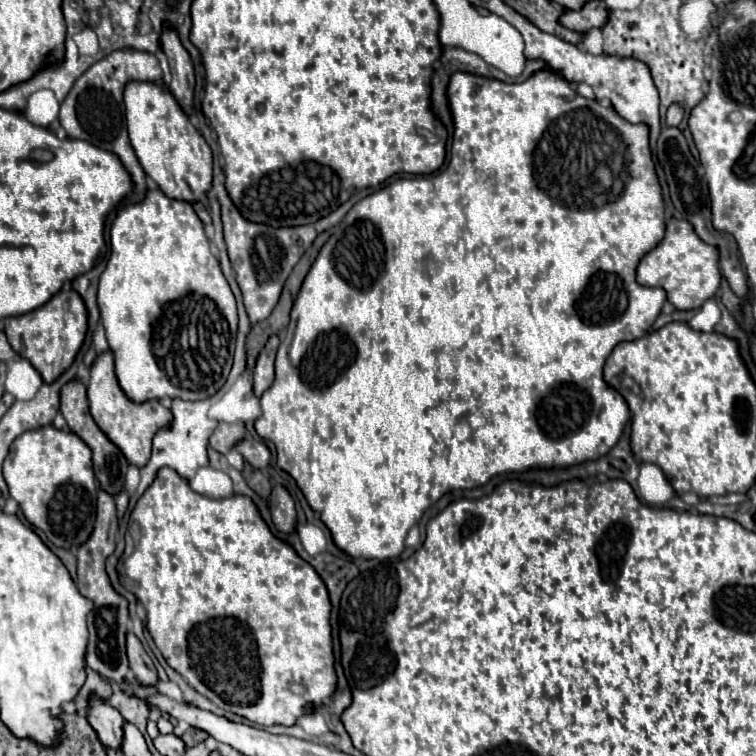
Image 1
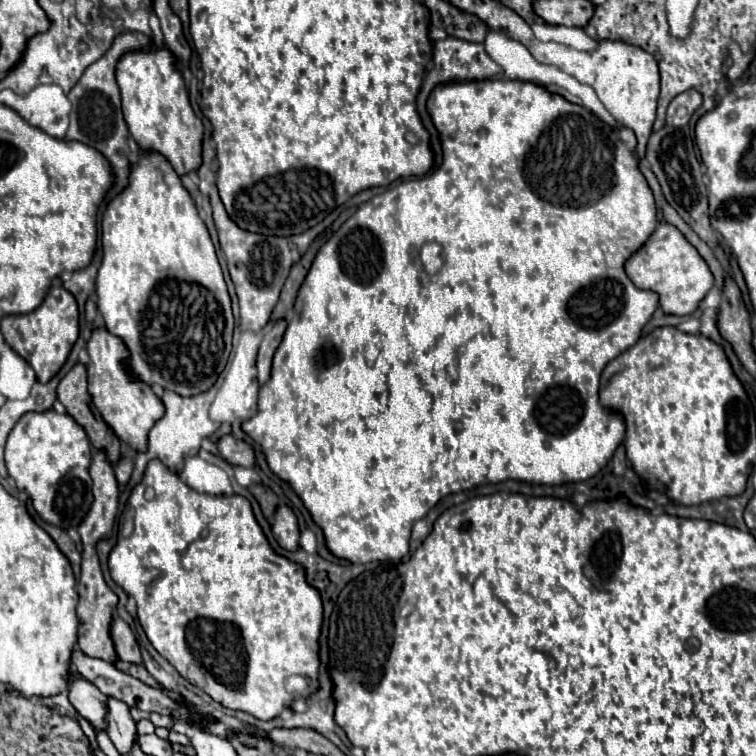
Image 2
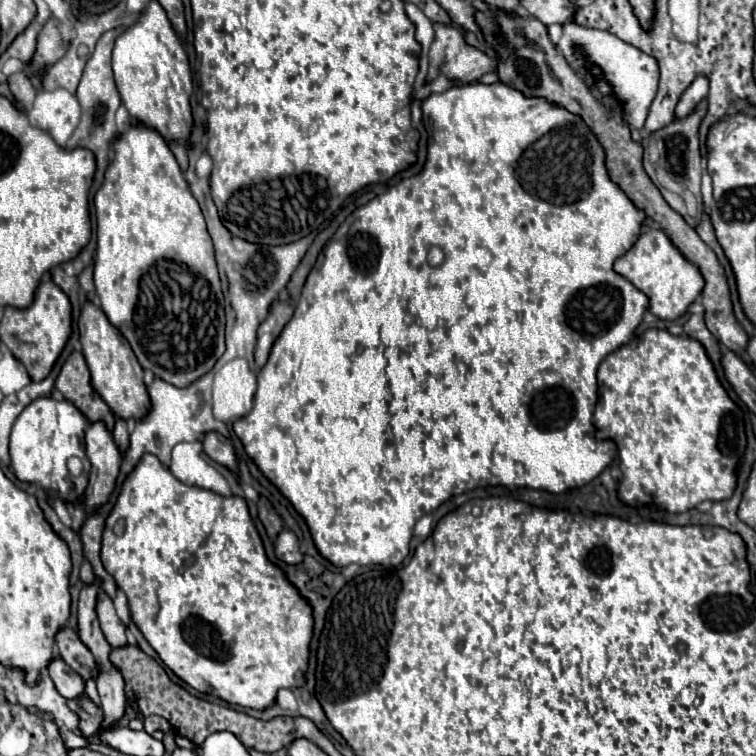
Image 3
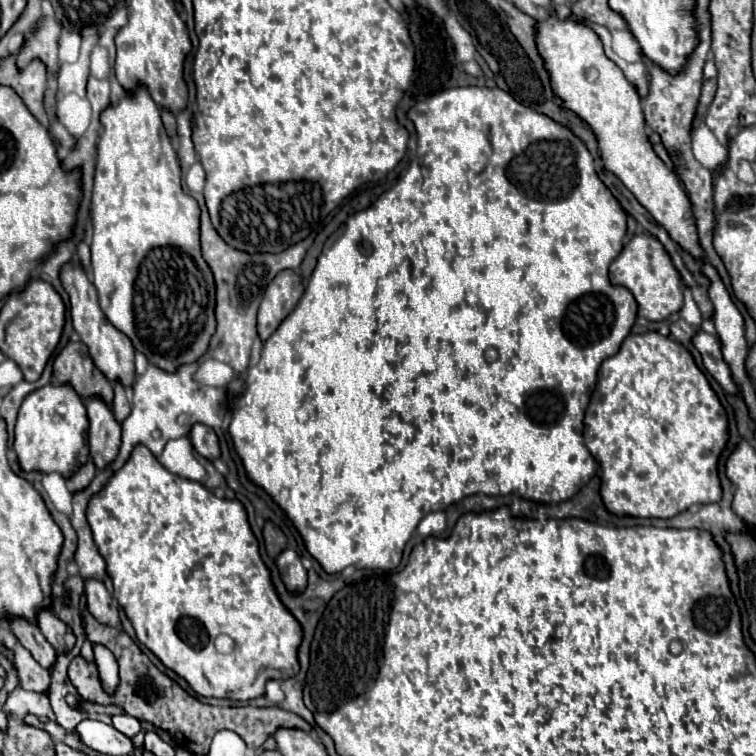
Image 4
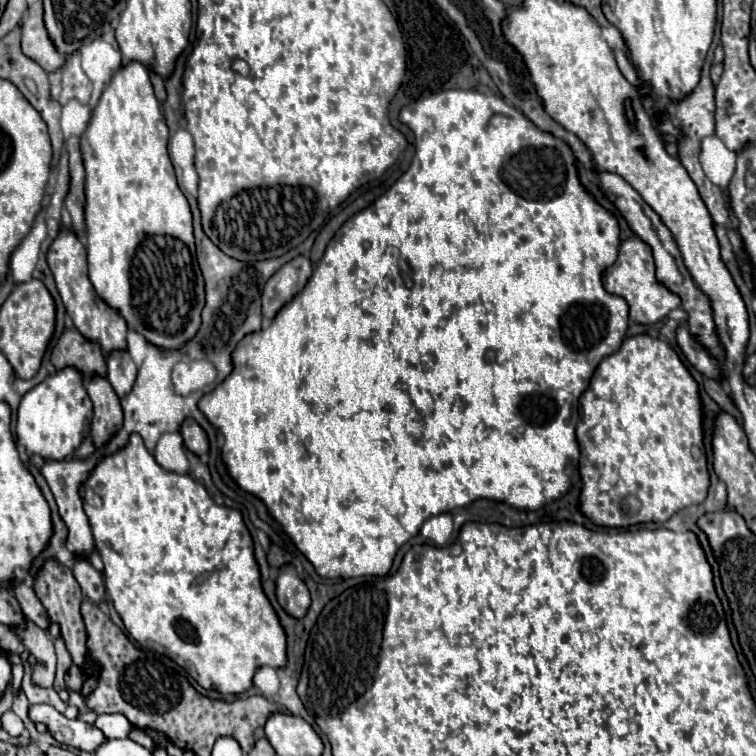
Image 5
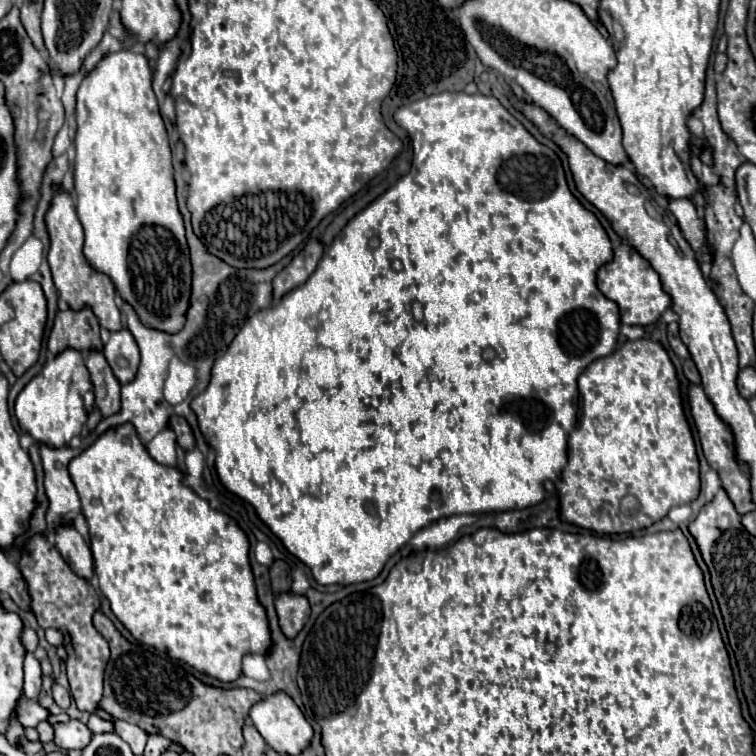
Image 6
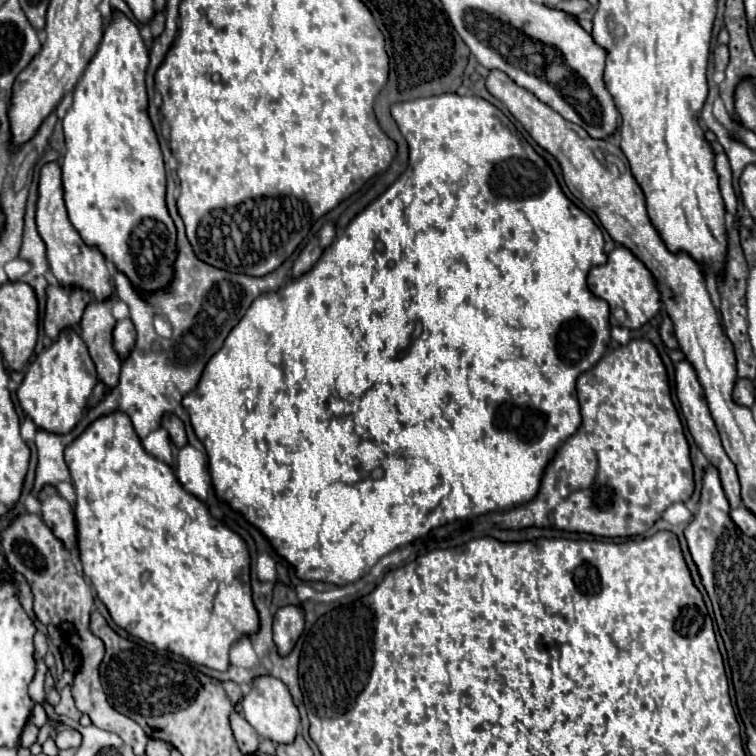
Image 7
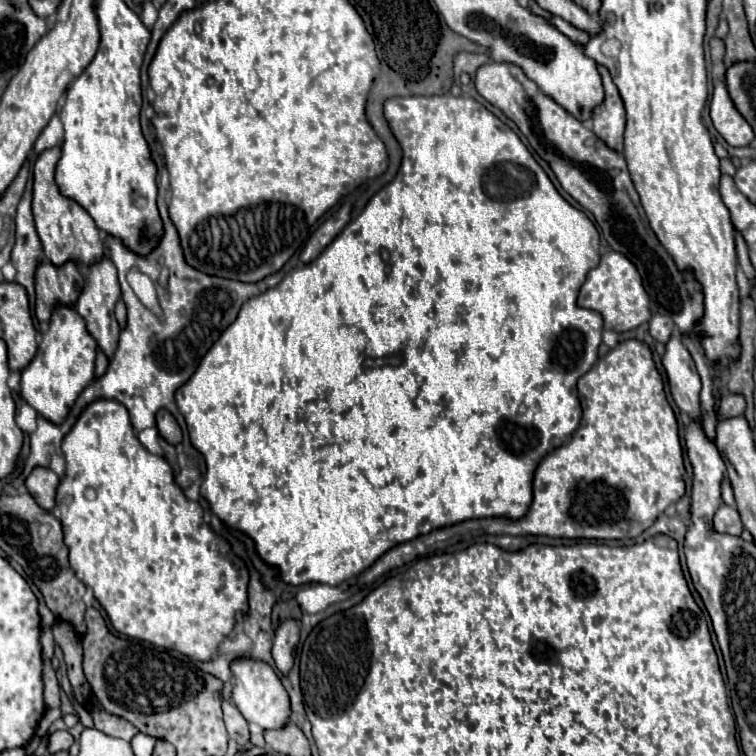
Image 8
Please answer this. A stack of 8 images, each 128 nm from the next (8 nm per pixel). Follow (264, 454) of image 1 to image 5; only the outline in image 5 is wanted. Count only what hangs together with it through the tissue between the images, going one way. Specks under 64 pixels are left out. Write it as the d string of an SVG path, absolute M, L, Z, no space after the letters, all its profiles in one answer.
M186 420L180 428L180 434L184 438L184 444L188 450L192 450L196 456L202 456L208 452L210 448L210 442L208 442L208 436L206 432L200 428L200 424L196 424L194 420Z

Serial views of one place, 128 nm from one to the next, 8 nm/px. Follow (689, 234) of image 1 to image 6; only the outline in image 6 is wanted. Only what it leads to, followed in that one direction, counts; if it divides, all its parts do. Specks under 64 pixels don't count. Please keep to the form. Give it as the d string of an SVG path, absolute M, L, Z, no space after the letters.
M620 244L620 248L614 250L614 260L598 270L598 288L620 306L622 322L630 326L652 324L672 306L672 298L662 290L656 270L630 244Z

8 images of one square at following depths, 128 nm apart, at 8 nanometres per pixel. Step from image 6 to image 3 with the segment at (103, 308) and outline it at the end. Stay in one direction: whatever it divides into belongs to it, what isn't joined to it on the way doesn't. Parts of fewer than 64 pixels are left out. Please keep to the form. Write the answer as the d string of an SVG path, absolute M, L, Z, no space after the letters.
M84 302L80 320L80 342L90 368L90 384L120 420L142 420L150 410L150 396L144 384L144 370L138 364L128 340L108 322L106 314L92 302Z

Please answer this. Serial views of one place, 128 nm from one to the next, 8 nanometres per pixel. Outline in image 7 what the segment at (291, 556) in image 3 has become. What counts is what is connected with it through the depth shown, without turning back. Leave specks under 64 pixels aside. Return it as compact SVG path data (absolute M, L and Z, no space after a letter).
M282 606L274 614L274 642L282 654L288 654L304 630L304 612L300 606Z

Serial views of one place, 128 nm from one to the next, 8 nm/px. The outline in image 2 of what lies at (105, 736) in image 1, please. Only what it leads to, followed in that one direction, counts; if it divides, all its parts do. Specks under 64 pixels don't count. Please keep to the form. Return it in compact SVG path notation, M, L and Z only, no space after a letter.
M70 678L68 698L82 718L86 718L96 730L106 730L108 714L108 696L102 694L94 684L84 678Z

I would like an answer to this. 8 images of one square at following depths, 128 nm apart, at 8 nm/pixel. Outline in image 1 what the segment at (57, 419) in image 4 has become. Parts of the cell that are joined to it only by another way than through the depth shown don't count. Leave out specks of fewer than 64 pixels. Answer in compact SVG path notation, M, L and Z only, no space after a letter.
M46 426L18 436L4 460L4 480L8 484L8 494L18 502L26 520L40 528L56 548L76 550L90 538L96 520L98 488L92 470L92 452L86 444L82 444L82 440L78 440L78 436L74 436L74 432Z

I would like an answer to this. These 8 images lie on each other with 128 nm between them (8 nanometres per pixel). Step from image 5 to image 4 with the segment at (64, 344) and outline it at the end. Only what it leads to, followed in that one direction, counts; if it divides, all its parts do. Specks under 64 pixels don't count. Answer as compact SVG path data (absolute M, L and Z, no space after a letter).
M68 342L68 346L54 360L54 376L60 384L72 386L82 398L100 398L112 408L112 384L94 366L88 348L82 342Z

